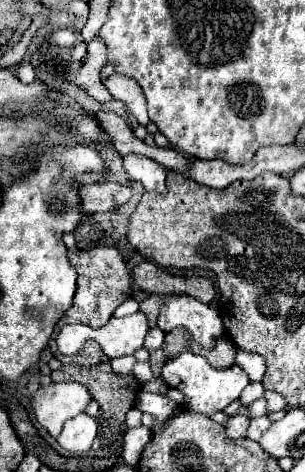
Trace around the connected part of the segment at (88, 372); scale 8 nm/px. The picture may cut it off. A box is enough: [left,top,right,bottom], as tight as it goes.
[51,363,139,455]

